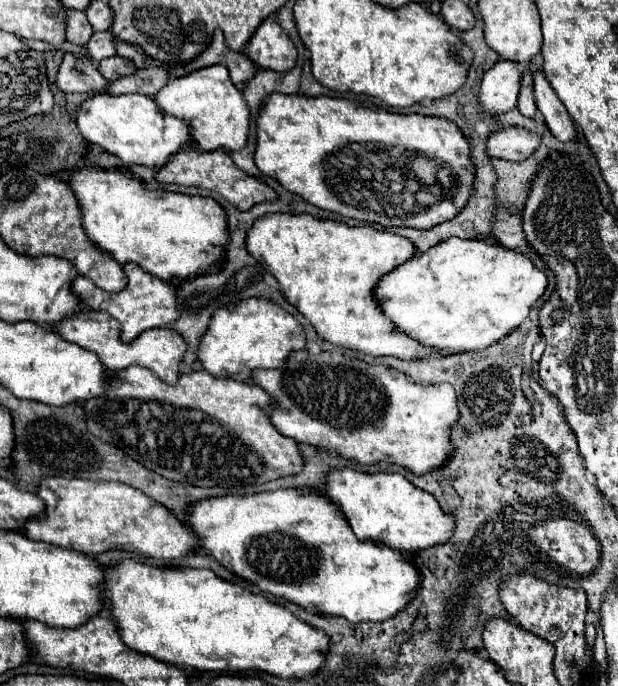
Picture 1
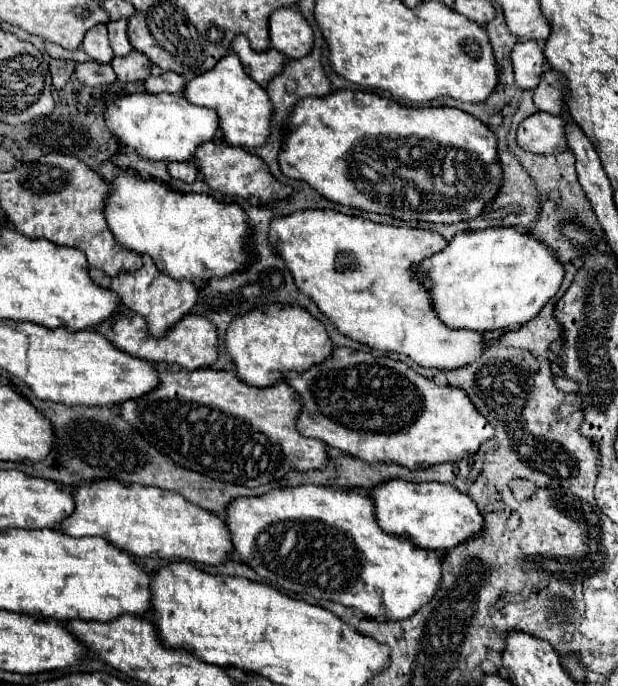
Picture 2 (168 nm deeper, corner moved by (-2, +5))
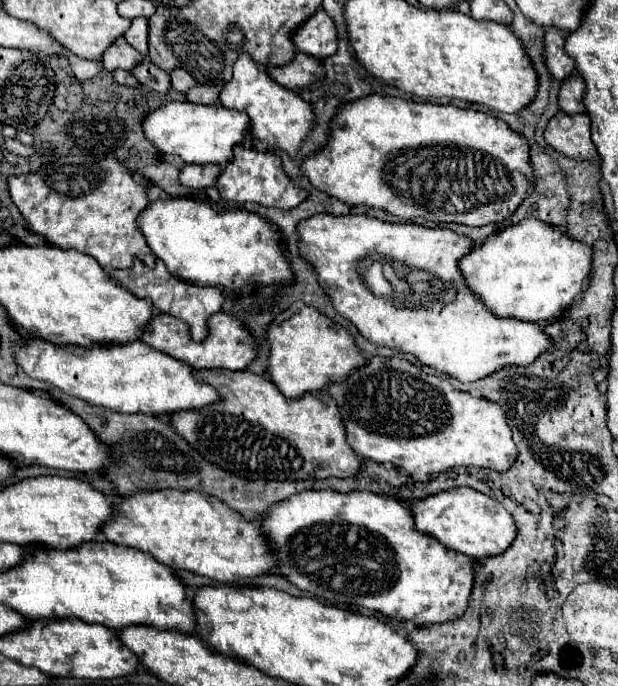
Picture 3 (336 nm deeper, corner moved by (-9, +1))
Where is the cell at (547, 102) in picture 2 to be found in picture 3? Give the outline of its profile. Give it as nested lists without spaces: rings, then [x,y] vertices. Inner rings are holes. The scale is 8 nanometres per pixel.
[[[569,77],[565,83],[563,83],[563,89],[559,93],[559,105],[561,105],[561,111],[567,111],[571,115],[575,113],[585,113],[585,103],[583,103],[583,93],[585,93],[587,85],[583,79],[575,79],[575,77]]]

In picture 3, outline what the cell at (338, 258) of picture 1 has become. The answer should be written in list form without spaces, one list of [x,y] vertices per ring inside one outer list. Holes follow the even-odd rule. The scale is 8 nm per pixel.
[[[319,213],[319,215],[313,215],[311,219],[303,221],[299,225],[299,235],[303,241],[301,253],[311,263],[311,267],[315,267],[315,271],[319,273],[321,287],[325,291],[331,291],[333,307],[343,317],[347,317],[365,339],[369,339],[371,343],[377,343],[377,345],[397,349],[401,353],[411,353],[411,355],[419,357],[419,361],[423,365],[433,367],[439,373],[445,373],[449,377],[455,377],[461,383],[479,381],[479,379],[493,375],[495,371],[509,367],[509,365],[527,367],[539,355],[553,351],[553,347],[555,347],[551,337],[539,325],[527,323],[521,319],[499,317],[491,309],[487,309],[487,305],[479,297],[475,297],[475,293],[471,293],[471,289],[467,287],[467,283],[463,279],[463,273],[459,271],[459,259],[465,257],[473,249],[473,241],[465,239],[465,235],[459,235],[451,229],[421,227],[417,223],[385,223],[385,221],[373,219],[369,215],[337,217],[337,215],[329,215],[329,213]],[[375,253],[379,257],[389,257],[401,265],[409,265],[409,267],[413,265],[415,269],[431,271],[433,275],[439,275],[443,279],[443,283],[447,283],[447,285],[451,283],[451,287],[445,287],[445,297],[437,305],[431,305],[429,309],[395,307],[389,299],[375,297],[365,285],[361,285],[361,275],[357,271],[357,263],[361,259],[375,255]]]

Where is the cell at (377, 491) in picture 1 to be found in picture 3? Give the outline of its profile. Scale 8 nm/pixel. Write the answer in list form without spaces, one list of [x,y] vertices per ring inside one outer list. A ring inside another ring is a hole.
[[[469,487],[449,489],[425,497],[423,501],[415,501],[413,515],[419,531],[435,535],[445,547],[475,559],[501,555],[517,537],[517,525],[511,513],[499,501]]]

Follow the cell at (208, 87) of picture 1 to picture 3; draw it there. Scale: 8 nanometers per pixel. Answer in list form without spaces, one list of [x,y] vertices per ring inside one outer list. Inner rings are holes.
[[[247,53],[239,55],[239,59],[235,61],[233,79],[221,91],[221,105],[229,109],[245,111],[251,117],[251,133],[257,139],[267,141],[269,147],[281,149],[291,157],[297,155],[301,143],[307,139],[309,131],[315,127],[317,121],[311,103],[301,99],[301,95],[297,95],[295,91],[275,83],[269,77],[269,73],[263,67],[259,67]]]

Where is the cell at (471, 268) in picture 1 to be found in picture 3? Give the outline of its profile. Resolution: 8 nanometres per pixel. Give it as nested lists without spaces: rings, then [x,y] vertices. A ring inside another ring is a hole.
[[[523,219],[523,223],[511,225],[499,235],[483,241],[483,245],[473,247],[473,251],[459,261],[459,267],[469,289],[479,295],[495,315],[539,323],[557,317],[581,293],[583,283],[591,273],[591,247],[571,239],[567,233],[555,227],[547,227],[547,223],[539,223],[539,219]]]

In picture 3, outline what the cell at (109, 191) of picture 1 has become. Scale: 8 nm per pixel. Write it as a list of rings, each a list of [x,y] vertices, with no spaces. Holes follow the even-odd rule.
[[[167,199],[153,201],[137,223],[153,253],[167,265],[167,271],[187,283],[241,289],[243,285],[295,281],[279,231],[257,213],[241,209],[217,213],[205,201]]]

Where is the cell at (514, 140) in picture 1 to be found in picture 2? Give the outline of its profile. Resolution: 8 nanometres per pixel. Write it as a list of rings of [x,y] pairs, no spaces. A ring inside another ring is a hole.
[[[534,113],[526,117],[518,131],[516,143],[530,153],[562,153],[568,149],[564,137],[564,119],[562,115],[548,115],[548,113]]]

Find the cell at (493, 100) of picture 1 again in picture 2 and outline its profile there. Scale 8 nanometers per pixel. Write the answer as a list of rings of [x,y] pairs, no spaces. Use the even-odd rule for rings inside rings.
[[[518,41],[512,49],[512,69],[514,69],[514,81],[522,91],[534,89],[538,85],[540,73],[548,67],[544,59],[542,45],[538,41]]]

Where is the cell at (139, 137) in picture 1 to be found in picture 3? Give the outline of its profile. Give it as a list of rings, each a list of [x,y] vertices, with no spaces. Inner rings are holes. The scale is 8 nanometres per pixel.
[[[167,103],[143,119],[145,137],[155,143],[159,153],[177,155],[185,163],[213,163],[227,165],[231,161],[231,151],[235,145],[243,143],[249,131],[247,113],[231,111],[217,105],[197,105],[197,103]]]

